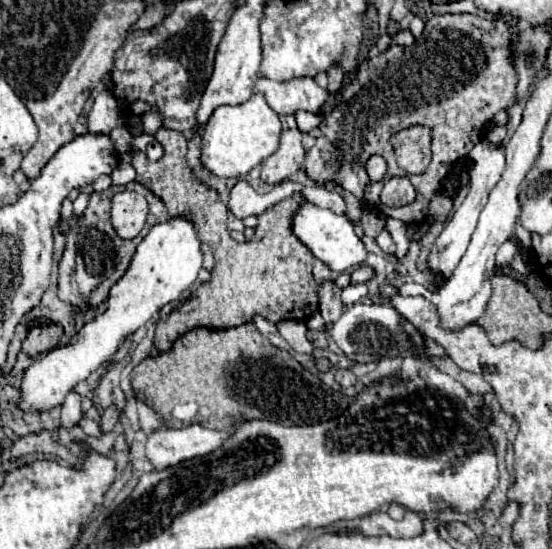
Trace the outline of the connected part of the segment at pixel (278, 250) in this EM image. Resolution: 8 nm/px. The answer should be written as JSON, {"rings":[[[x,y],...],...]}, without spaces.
{"rings":[[[159,128],[159,144],[163,146],[165,154],[161,160],[151,162],[143,152],[135,152],[133,154],[133,168],[137,170],[137,182],[151,190],[153,194],[157,194],[163,204],[169,210],[169,216],[185,216],[191,222],[195,222],[197,230],[199,230],[199,238],[201,242],[209,242],[213,256],[215,256],[215,268],[211,272],[211,280],[201,284],[199,290],[193,292],[193,296],[183,302],[179,308],[171,310],[171,314],[167,318],[161,318],[157,322],[157,332],[155,332],[155,348],[159,348],[159,352],[167,352],[171,350],[175,338],[181,338],[187,330],[195,330],[195,328],[209,328],[209,330],[227,330],[227,328],[235,328],[241,326],[245,322],[251,322],[255,314],[265,316],[271,322],[279,322],[279,320],[307,320],[307,314],[311,316],[317,310],[317,282],[311,276],[311,268],[313,268],[313,254],[307,246],[303,246],[291,232],[291,216],[293,212],[299,208],[301,204],[301,196],[291,196],[287,200],[281,200],[279,204],[271,206],[269,210],[265,210],[259,216],[259,224],[257,224],[257,232],[253,236],[251,242],[245,244],[237,244],[227,230],[227,219],[229,210],[221,198],[219,192],[205,186],[195,172],[189,168],[185,156],[187,156],[187,138],[181,132],[175,130],[165,130]]]}

